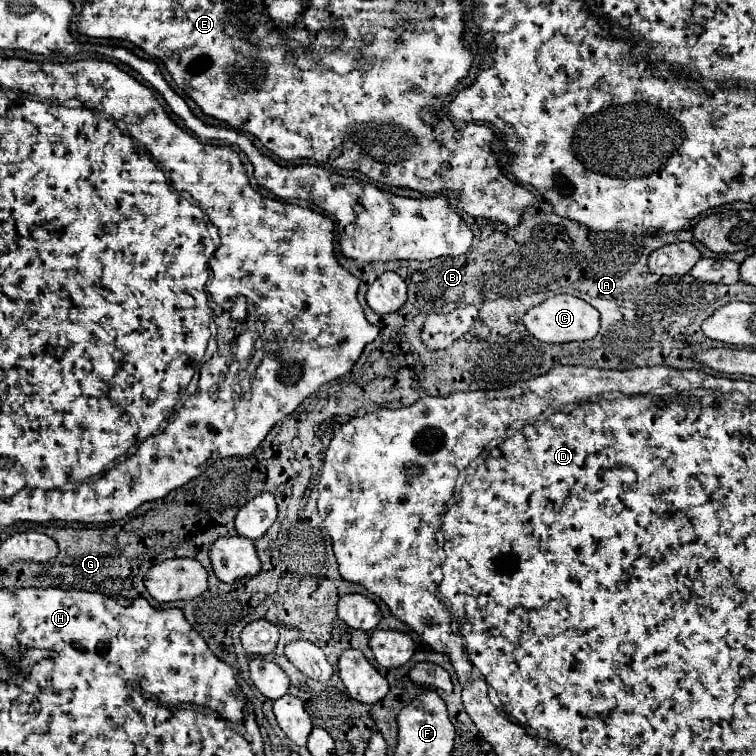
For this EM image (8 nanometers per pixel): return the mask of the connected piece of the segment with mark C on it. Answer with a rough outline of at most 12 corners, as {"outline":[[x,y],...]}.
{"outline":[[556,295],[522,317],[544,343],[594,339],[600,313]]}

